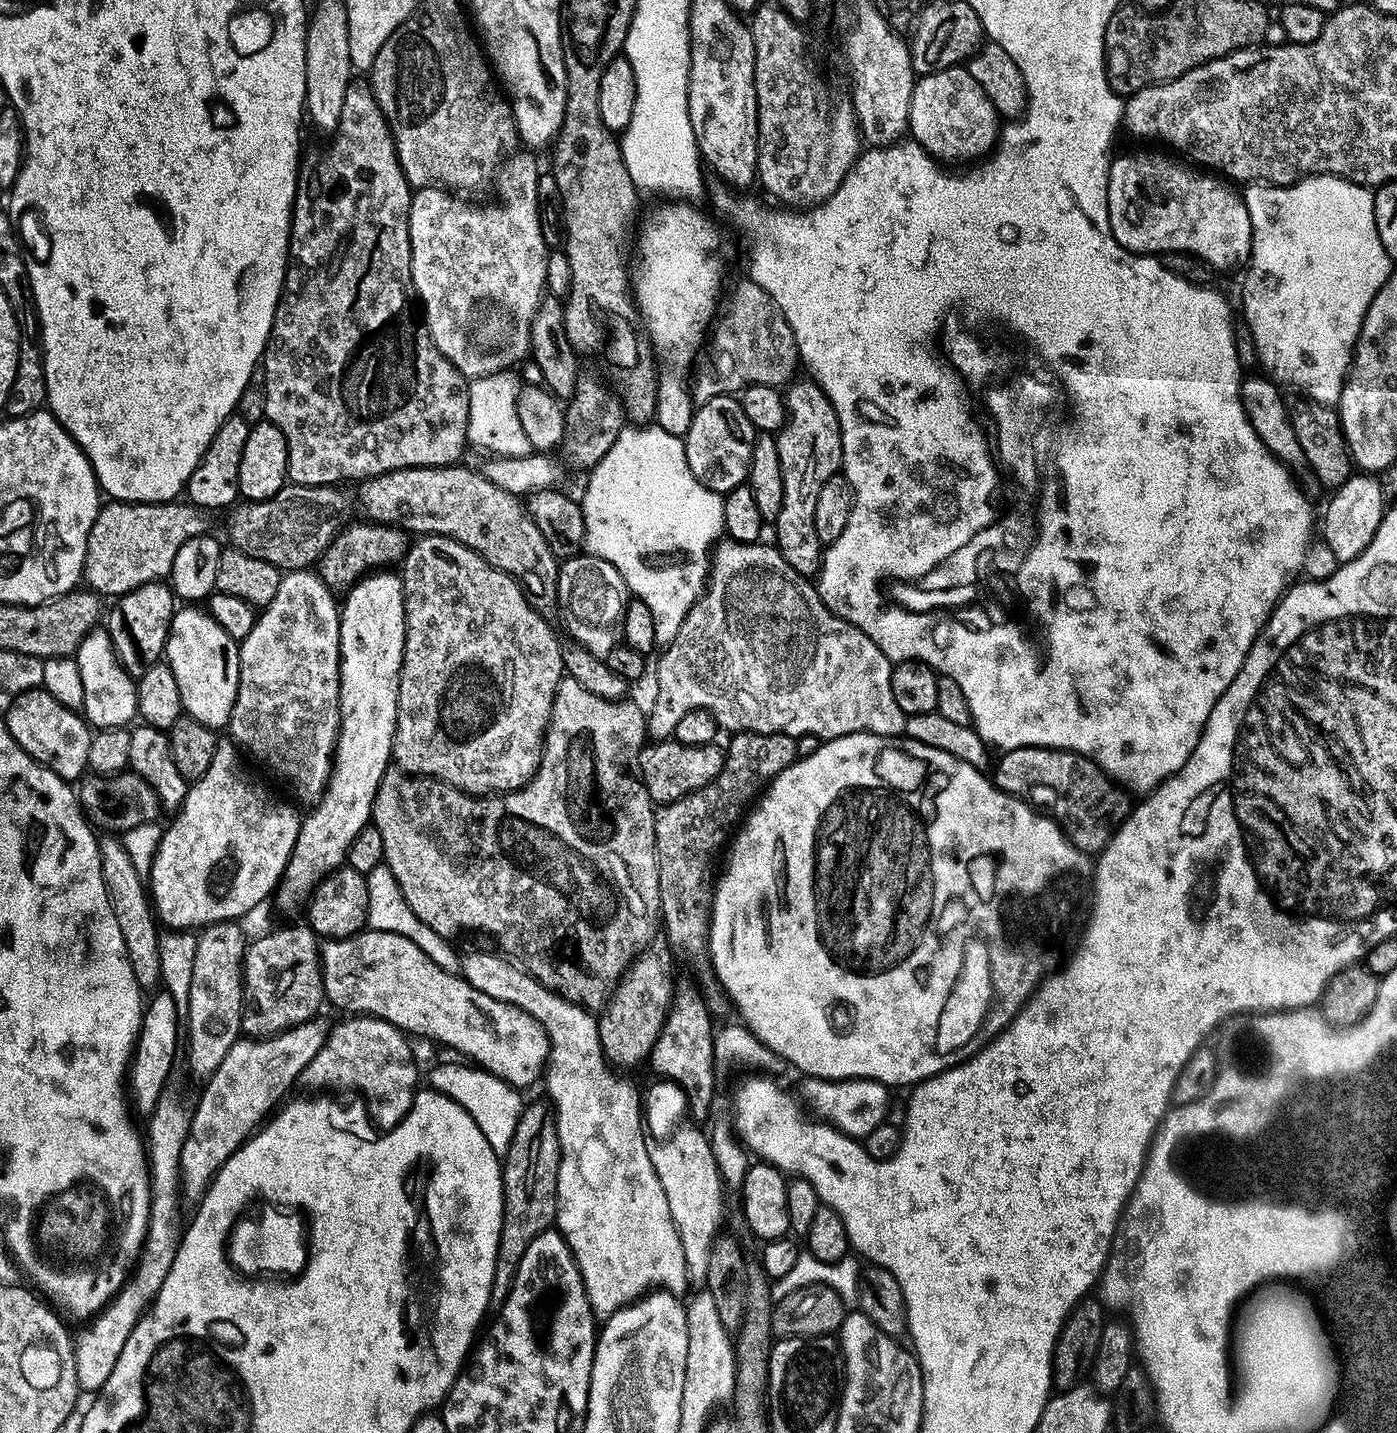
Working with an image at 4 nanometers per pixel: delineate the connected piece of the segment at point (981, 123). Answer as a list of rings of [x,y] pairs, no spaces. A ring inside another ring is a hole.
[[[957,66],[955,68],[941,68],[939,70],[929,71],[927,74],[921,75],[914,86],[914,94],[910,98],[910,118],[908,119],[908,132],[911,139],[924,147],[925,152],[929,156],[935,156],[937,161],[944,160],[972,160],[968,162],[976,162],[981,158],[987,157],[989,153],[996,147],[996,142],[1002,127],[1001,117],[996,111],[996,107],[992,105],[992,99],[986,94],[986,90],[982,90],[982,86],[978,86],[978,82],[968,72],[967,67]]]

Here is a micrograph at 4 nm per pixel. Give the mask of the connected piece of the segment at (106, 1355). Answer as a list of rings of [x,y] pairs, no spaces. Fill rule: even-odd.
[[[175,1082],[169,1083],[157,1100],[156,1108],[147,1117],[146,1155],[148,1172],[152,1175],[152,1201],[150,1202],[150,1218],[148,1219],[148,1239],[146,1241],[146,1258],[135,1265],[122,1297],[113,1299],[104,1309],[91,1317],[90,1323],[74,1336],[76,1350],[76,1373],[81,1393],[99,1393],[106,1378],[114,1371],[114,1362],[118,1362],[118,1354],[122,1354],[122,1346],[126,1346],[126,1338],[138,1326],[158,1290],[162,1290],[162,1282],[166,1282],[166,1274],[170,1274],[170,1266],[176,1257],[176,1246],[180,1242],[181,1233],[176,1232],[176,1215],[180,1212],[182,1196],[180,1191],[180,1159],[182,1148],[188,1137],[192,1122],[192,1108],[180,1101],[180,1088]]]

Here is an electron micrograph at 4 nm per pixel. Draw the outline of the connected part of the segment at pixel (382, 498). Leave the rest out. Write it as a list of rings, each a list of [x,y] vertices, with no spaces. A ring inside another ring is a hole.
[[[461,466],[446,468],[399,468],[381,476],[369,477],[359,488],[358,502],[368,514],[367,519],[377,524],[399,526],[405,533],[448,536],[474,550],[490,566],[502,570],[506,575],[520,581],[535,612],[545,618],[557,615],[558,574],[561,561],[552,553],[542,530],[530,518],[521,497],[494,486],[485,478],[483,471],[471,472]]]

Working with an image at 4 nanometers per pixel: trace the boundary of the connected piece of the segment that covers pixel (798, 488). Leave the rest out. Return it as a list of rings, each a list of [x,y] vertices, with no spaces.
[[[811,378],[799,380],[787,385],[786,423],[776,436],[778,462],[782,466],[782,510],[778,510],[778,518],[774,522],[774,528],[776,528],[774,544],[780,549],[782,558],[786,558],[788,565],[799,576],[812,578],[819,573],[822,563],[822,545],[816,529],[818,494],[822,494],[822,486],[826,486],[826,482],[841,471],[844,455],[842,454],[842,434],[838,414],[830,402],[830,398],[820,389],[815,380]]]

